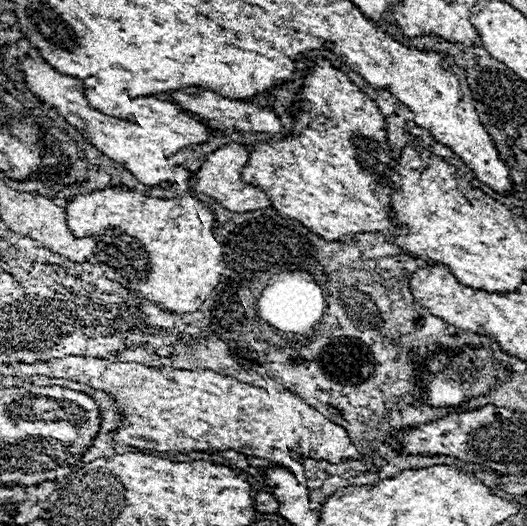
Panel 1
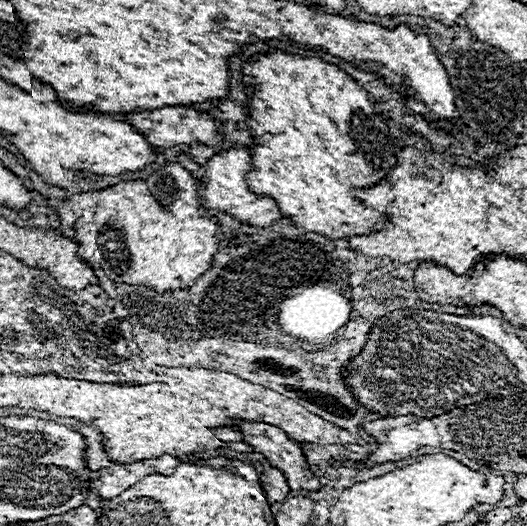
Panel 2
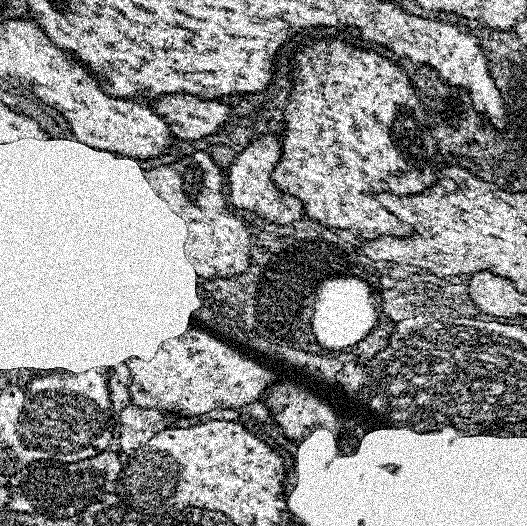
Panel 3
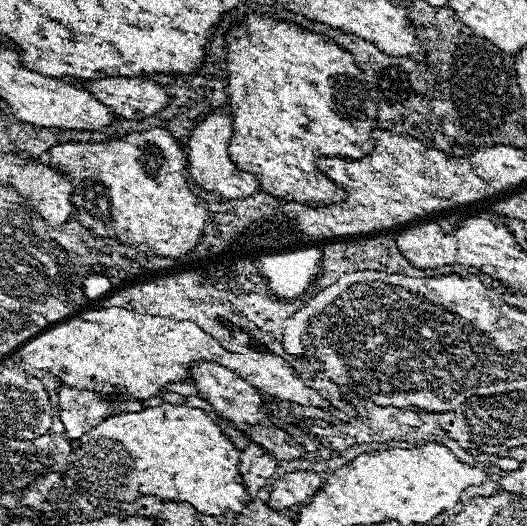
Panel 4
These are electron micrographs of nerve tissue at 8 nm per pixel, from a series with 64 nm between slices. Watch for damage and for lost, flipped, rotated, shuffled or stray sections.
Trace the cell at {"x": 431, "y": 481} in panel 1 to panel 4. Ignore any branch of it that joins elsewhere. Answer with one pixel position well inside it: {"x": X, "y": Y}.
{"x": 412, "y": 486}

